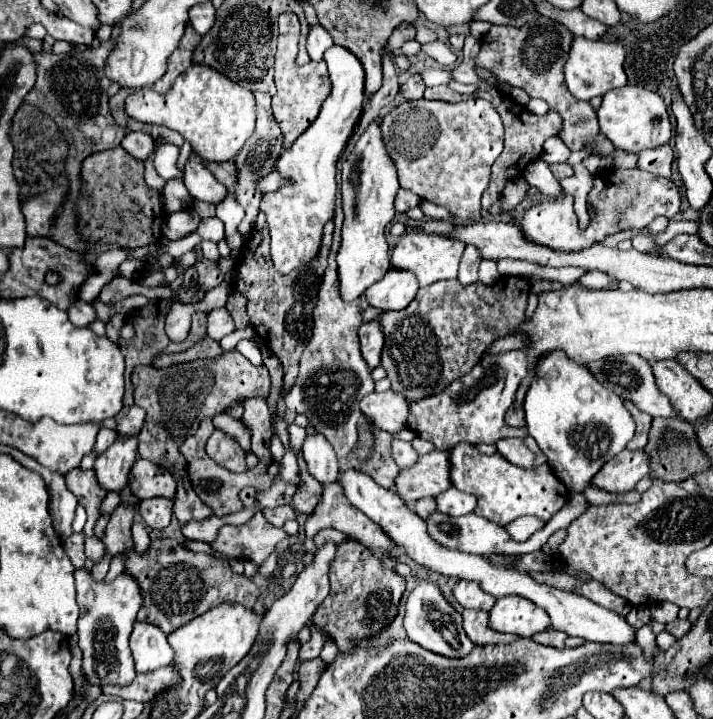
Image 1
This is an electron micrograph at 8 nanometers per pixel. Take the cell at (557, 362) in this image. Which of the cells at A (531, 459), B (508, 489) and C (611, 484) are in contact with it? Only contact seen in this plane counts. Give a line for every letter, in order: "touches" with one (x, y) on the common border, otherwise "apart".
A: touches (544, 455)
B: touches (558, 477)
C: touches (606, 462)

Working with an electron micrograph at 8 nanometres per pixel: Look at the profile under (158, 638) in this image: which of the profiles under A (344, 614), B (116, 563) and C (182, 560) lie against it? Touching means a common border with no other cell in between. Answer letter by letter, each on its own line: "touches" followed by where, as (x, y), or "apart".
A: apart
B: apart
C: touches (155, 625)

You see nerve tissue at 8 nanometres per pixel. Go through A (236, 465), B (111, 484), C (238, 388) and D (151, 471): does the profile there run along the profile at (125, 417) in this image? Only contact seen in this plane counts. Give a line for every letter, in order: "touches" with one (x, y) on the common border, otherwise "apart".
A: apart
B: touches (127, 435)
C: touches (144, 417)
D: apart

